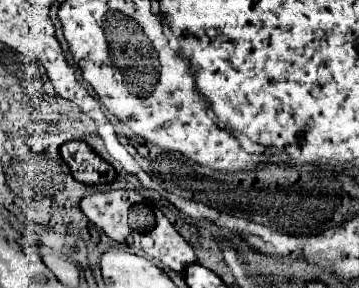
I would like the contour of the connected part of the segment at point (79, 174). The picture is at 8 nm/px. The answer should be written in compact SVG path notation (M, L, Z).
M69 141L61 147L61 157L69 165L71 175L85 185L115 181L115 169L103 161L85 141Z

